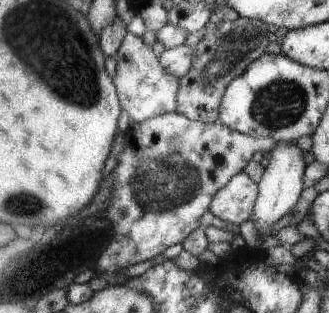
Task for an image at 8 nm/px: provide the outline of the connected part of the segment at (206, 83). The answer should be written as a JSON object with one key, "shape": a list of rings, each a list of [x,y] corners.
{"shape":[[[234,16],[223,22],[207,22],[201,41],[193,47],[193,64],[179,79],[177,113],[192,121],[213,122],[221,113],[221,101],[228,84],[246,72],[247,66],[265,52],[269,44],[267,24],[261,20]]]}

